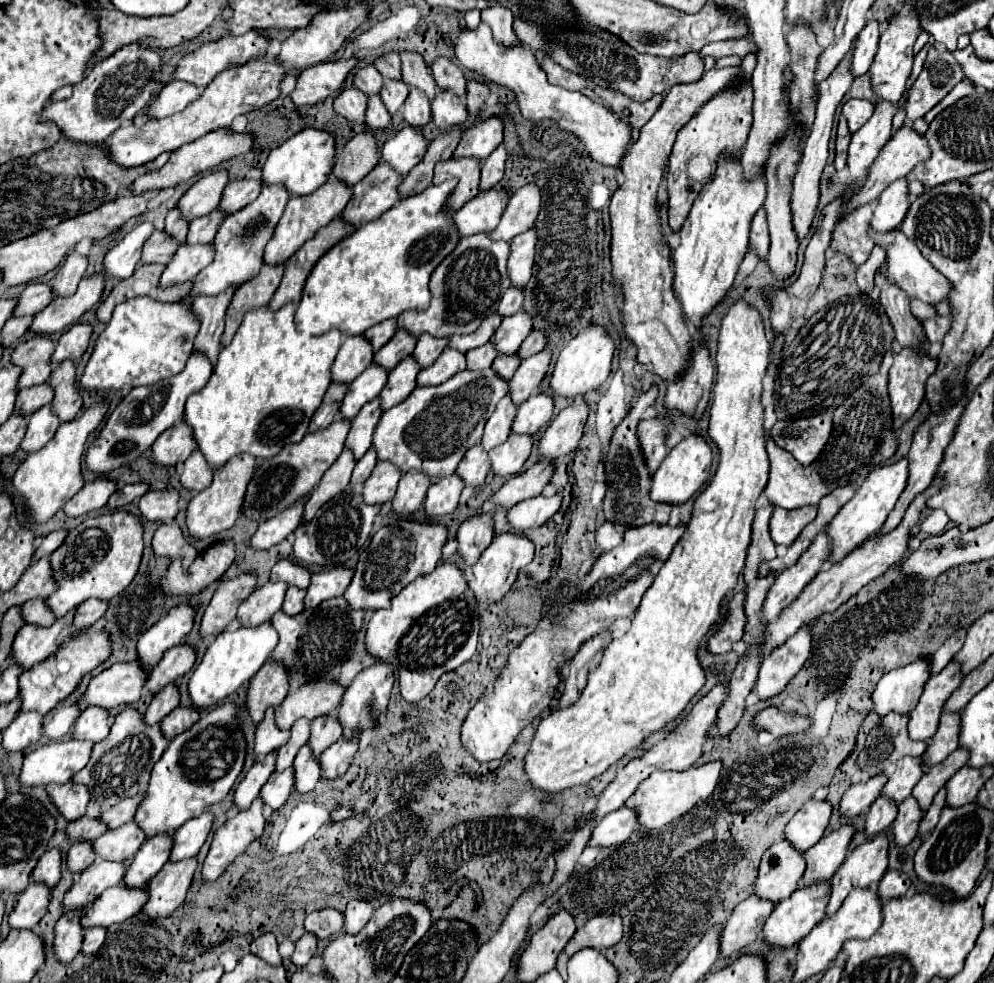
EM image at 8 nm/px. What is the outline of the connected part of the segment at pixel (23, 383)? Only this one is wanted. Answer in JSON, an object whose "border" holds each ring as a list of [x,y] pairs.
{"border":[[[36,336],[16,346],[10,362],[22,368],[18,390],[28,388],[28,386],[38,386],[48,380],[52,372],[50,370],[52,352],[54,352],[54,342],[46,336]]]}

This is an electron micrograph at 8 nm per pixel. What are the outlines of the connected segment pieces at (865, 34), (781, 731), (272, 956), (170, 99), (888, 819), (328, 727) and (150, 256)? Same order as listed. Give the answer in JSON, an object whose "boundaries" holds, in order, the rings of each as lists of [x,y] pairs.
{"boundaries":[[[[872,18],[864,26],[864,30],[858,34],[856,52],[854,52],[854,60],[852,60],[852,74],[854,76],[860,76],[870,70],[870,64],[872,64],[876,50],[878,50],[878,40],[880,40],[880,22],[876,18]]],[[[768,706],[762,712],[758,712],[752,720],[754,728],[766,730],[772,736],[788,736],[788,734],[804,734],[808,732],[812,720],[798,712],[784,712],[778,706]]],[[[262,934],[260,938],[256,938],[250,944],[250,952],[256,954],[258,958],[262,958],[264,962],[272,964],[272,966],[280,966],[282,964],[282,956],[278,954],[278,944],[276,944],[276,936],[274,934]]],[[[176,80],[166,84],[160,94],[150,102],[148,118],[166,118],[170,114],[180,112],[188,104],[192,104],[198,96],[202,96],[204,88],[194,88],[194,84],[184,84],[184,80]]],[[[880,796],[870,806],[870,810],[864,814],[864,834],[868,838],[878,836],[884,828],[888,828],[894,822],[896,812],[898,812],[898,808],[894,806],[894,802],[890,802],[884,796]]],[[[320,716],[310,722],[308,746],[310,746],[312,754],[318,758],[340,736],[342,736],[342,726],[338,724],[338,720],[334,716]]],[[[154,232],[142,246],[142,264],[166,264],[172,254],[178,250],[178,244],[170,240],[164,232]]]]}

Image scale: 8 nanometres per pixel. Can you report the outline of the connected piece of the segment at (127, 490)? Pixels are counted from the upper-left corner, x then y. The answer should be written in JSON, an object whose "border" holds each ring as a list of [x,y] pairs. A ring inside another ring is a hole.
{"border":[[[128,484],[120,490],[116,490],[110,500],[108,500],[108,510],[118,510],[118,508],[124,508],[128,504],[132,504],[134,500],[138,500],[140,496],[144,496],[148,492],[148,484]]]}

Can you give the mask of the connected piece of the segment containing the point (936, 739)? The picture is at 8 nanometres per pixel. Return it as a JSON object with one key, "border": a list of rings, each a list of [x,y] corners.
{"border":[[[944,712],[940,716],[936,734],[928,742],[928,748],[922,756],[924,766],[934,766],[942,762],[948,754],[952,754],[958,748],[958,730],[960,730],[960,714]]]}

